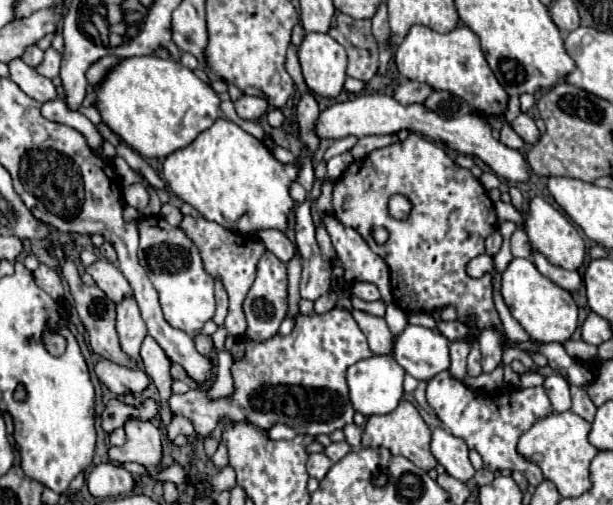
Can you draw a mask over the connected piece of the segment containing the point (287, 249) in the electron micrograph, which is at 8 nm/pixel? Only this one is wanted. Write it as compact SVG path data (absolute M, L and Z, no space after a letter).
M263 229L263 233L255 233L255 237L263 243L265 249L269 249L271 253L275 253L285 263L295 255L295 245L291 243L291 239L283 231Z

